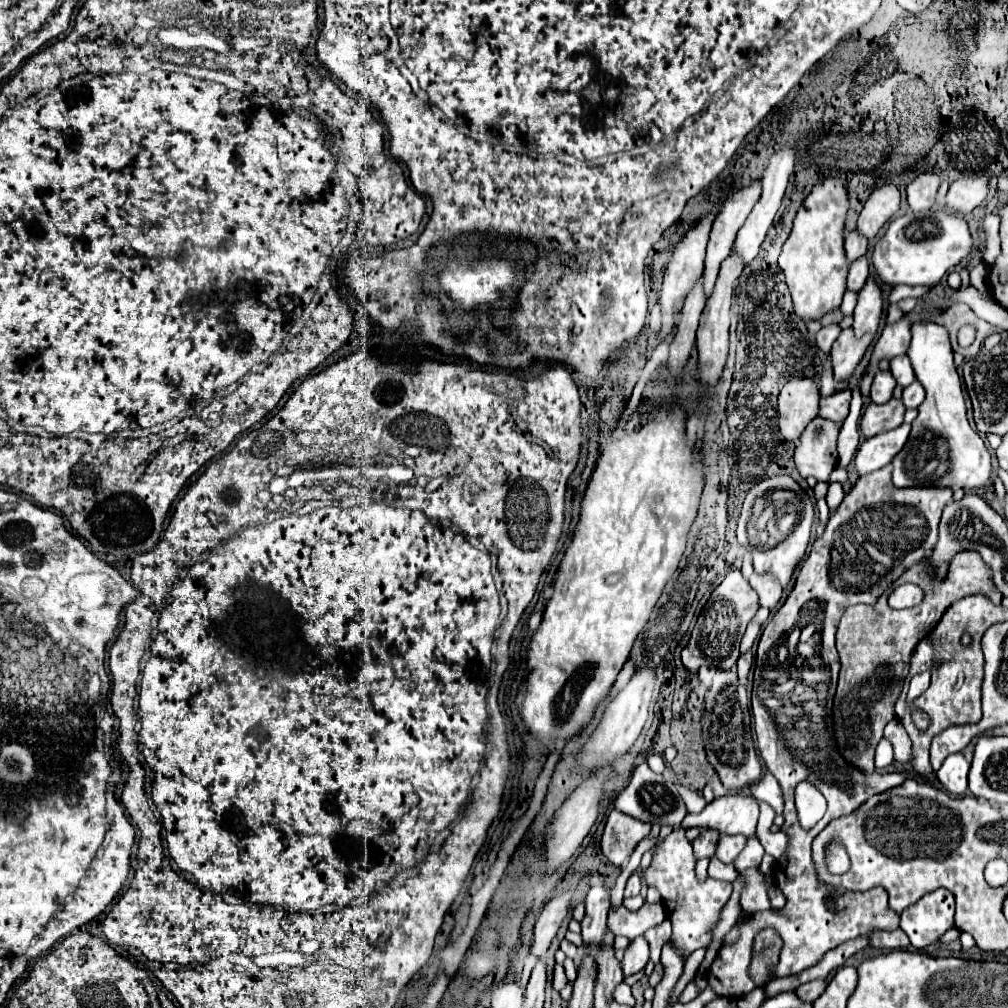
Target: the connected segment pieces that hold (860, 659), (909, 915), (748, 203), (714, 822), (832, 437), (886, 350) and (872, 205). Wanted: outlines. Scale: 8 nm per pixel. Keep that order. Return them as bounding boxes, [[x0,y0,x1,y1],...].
[[833,552,1001,774],[899,890,955,950],[703,180,761,294],[681,792,759,836],[795,418,841,480],[861,314,911,398],[857,184,901,238]]

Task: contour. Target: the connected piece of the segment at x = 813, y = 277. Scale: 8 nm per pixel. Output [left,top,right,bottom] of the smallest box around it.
[779,178,849,320]

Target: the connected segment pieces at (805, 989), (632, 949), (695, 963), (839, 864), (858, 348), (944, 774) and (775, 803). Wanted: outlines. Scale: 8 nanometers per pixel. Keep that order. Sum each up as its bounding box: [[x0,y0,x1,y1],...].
[[795,980,825,1002],[621,936,649,976],[669,947,707,1004],[827,844,849,874],[831,328,873,380],[937,754,969,796],[749,772,783,814]]

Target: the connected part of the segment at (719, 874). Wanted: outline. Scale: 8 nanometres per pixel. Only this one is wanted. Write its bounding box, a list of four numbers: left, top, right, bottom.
[709,858,735,882]

